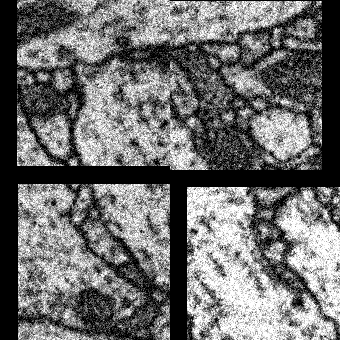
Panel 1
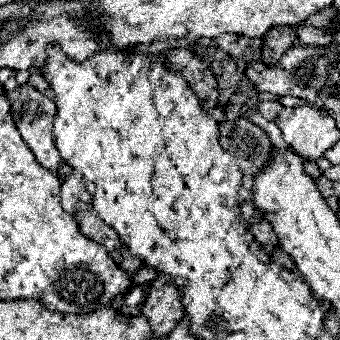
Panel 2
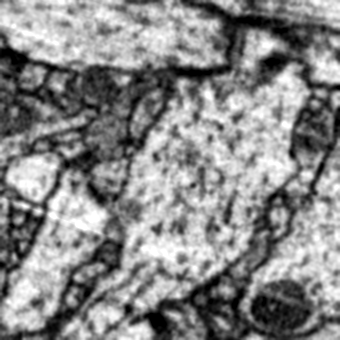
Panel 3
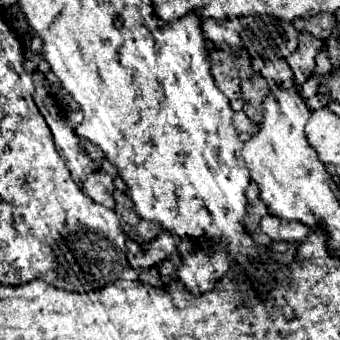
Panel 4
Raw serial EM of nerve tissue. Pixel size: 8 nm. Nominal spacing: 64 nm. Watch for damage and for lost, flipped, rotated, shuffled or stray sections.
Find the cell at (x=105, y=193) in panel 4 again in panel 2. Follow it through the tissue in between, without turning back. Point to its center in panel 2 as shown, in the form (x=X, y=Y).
(x=71, y=187)

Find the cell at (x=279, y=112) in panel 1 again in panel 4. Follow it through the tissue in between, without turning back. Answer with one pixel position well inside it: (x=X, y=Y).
(x=337, y=140)

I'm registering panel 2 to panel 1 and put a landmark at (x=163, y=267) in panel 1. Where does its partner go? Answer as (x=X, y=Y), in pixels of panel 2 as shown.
(x=151, y=250)

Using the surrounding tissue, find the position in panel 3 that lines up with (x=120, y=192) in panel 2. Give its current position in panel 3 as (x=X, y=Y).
(x=231, y=221)

